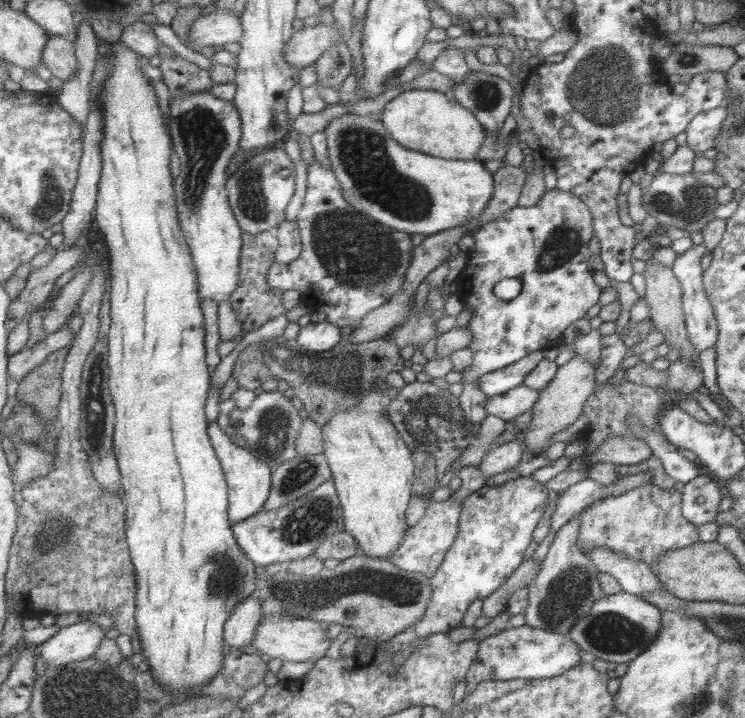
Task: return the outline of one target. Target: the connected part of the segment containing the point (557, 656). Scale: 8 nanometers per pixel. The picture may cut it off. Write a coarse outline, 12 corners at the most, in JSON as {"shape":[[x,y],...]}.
{"shape":[[508,626],[486,637],[467,691],[543,679],[582,662],[570,636]]}

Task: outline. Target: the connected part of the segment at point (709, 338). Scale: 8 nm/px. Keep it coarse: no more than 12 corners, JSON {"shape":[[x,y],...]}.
{"shape":[[703,244],[672,266],[683,290],[687,335],[699,352],[718,340],[700,260]]}

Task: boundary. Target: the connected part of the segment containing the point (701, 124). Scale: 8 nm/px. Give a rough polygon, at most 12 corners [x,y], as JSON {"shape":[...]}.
{"shape":[[727,103],[692,118],[686,128],[694,152],[714,148]]}

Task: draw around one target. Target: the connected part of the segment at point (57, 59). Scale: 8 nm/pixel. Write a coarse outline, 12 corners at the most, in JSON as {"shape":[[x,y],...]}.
{"shape":[[50,35],[44,62],[68,82],[80,70],[77,44]]}

